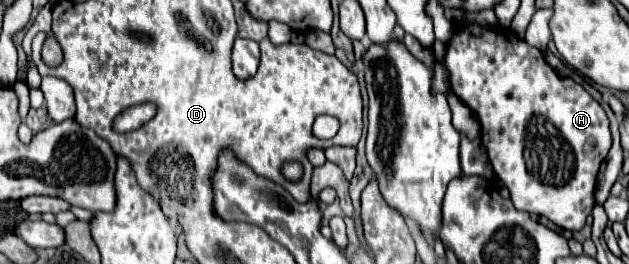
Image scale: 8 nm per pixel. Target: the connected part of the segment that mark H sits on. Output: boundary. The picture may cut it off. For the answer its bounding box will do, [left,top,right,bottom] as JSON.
[445,25,611,231]

